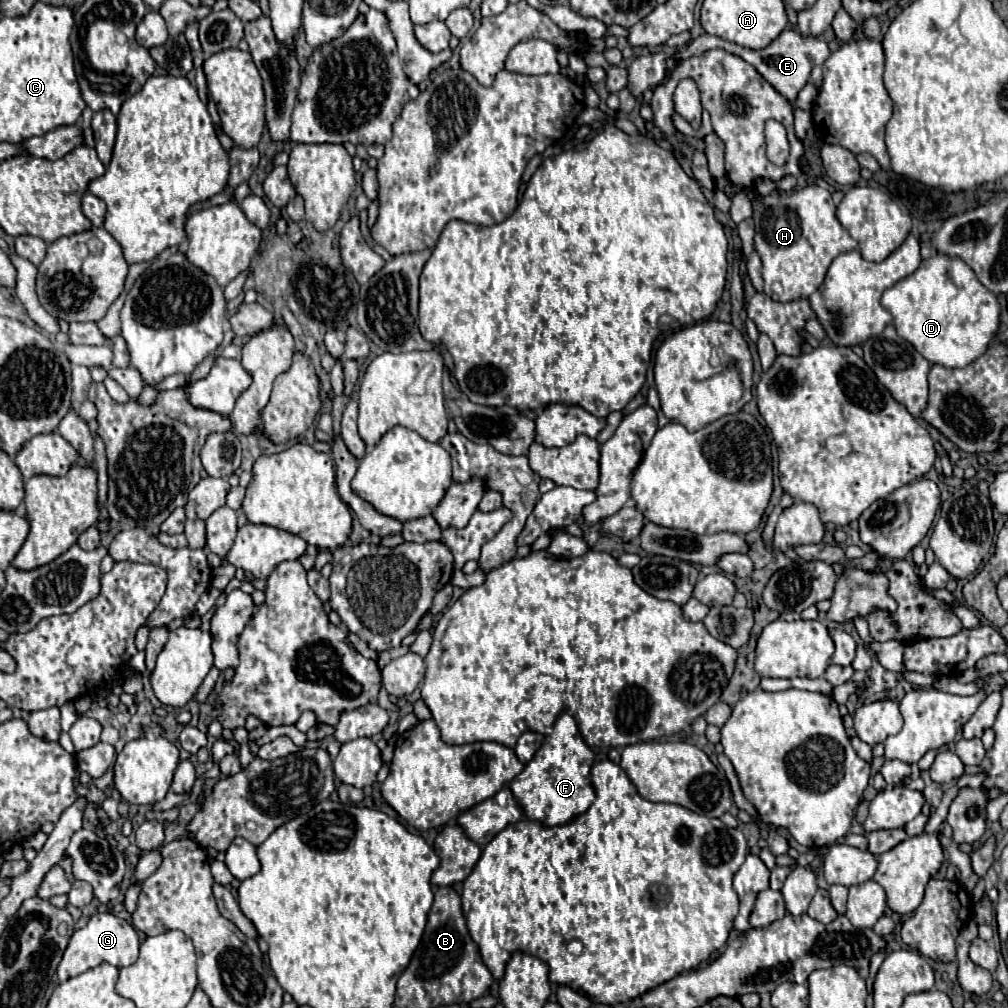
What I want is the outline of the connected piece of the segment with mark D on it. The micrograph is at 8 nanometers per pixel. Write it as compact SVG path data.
M937 253L921 261L919 269L889 287L881 305L893 315L901 339L907 339L929 363L943 367L965 367L981 357L999 327L1001 307L997 297L985 289L969 265L959 257Z

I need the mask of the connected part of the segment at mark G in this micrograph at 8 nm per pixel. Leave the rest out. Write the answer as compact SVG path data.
M95 913L85 927L77 929L71 935L69 945L63 953L63 959L57 967L57 977L59 977L59 981L67 981L71 977L77 977L77 975L85 973L87 969L97 967L103 961L121 969L121 967L133 965L137 961L137 955L139 955L137 929L131 923L127 923L125 919L119 919L113 913Z

